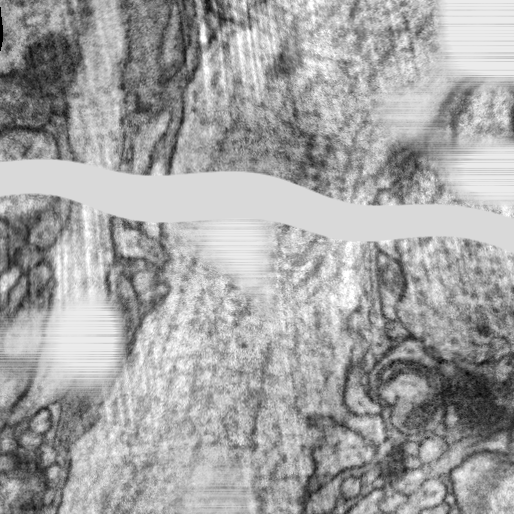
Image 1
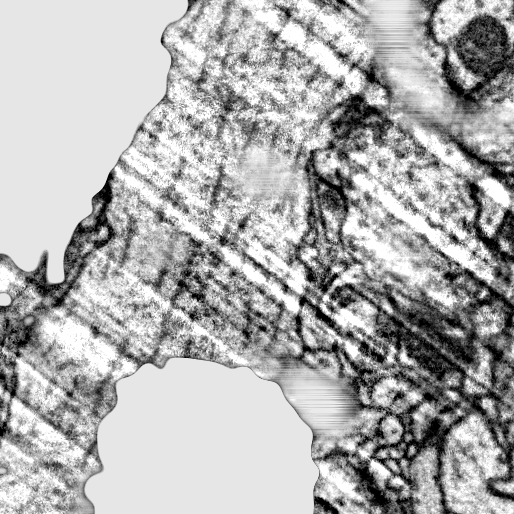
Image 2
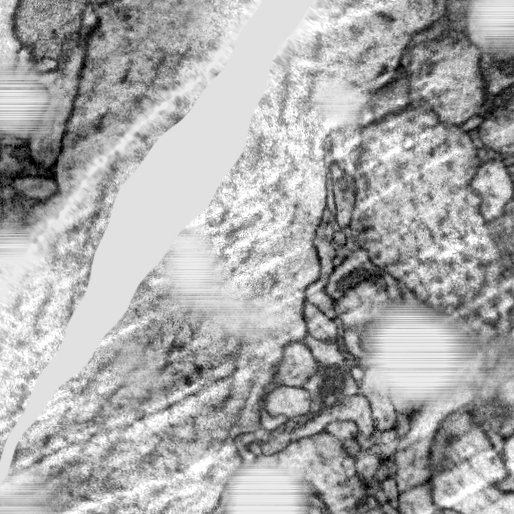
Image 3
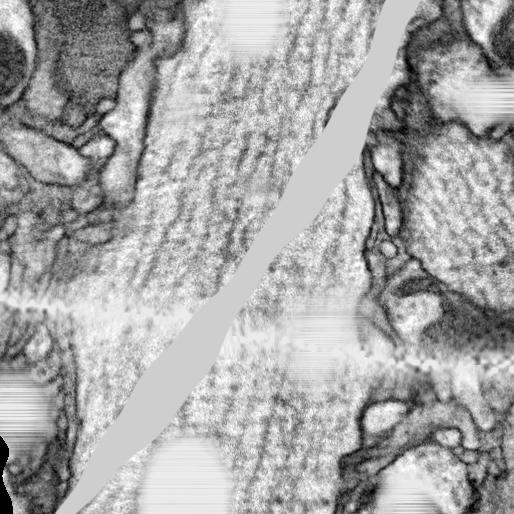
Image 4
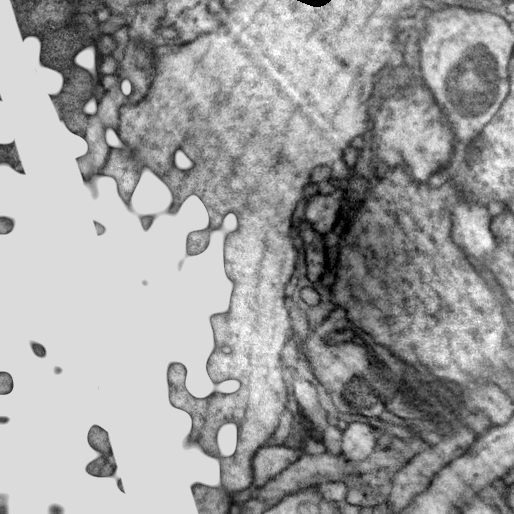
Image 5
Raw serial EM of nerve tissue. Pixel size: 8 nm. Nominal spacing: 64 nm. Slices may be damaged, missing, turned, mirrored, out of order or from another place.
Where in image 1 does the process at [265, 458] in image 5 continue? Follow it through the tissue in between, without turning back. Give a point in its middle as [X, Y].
[351, 487]

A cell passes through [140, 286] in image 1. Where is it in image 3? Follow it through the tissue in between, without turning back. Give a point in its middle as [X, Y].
[44, 143]

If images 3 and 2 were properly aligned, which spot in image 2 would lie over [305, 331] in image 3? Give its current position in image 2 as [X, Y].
[305, 350]

